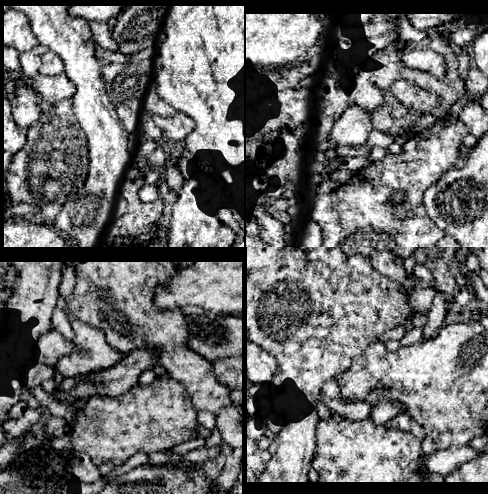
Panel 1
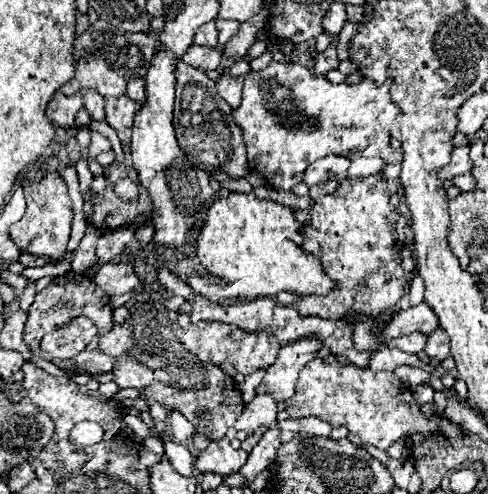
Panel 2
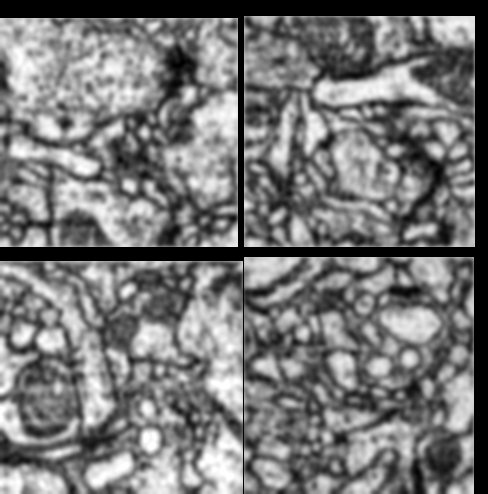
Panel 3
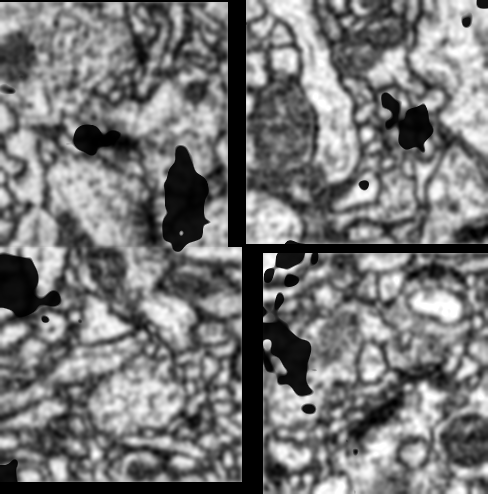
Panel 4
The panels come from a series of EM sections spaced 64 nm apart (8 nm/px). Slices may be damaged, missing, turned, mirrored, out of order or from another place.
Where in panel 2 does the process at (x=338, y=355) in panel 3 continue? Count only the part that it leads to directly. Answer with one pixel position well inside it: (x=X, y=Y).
(x=132, y=375)

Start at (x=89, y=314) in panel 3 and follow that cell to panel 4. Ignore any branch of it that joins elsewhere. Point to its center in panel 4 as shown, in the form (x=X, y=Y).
(x=331, y=28)

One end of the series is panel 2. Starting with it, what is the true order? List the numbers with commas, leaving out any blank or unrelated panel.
2, 1, 4, 3

